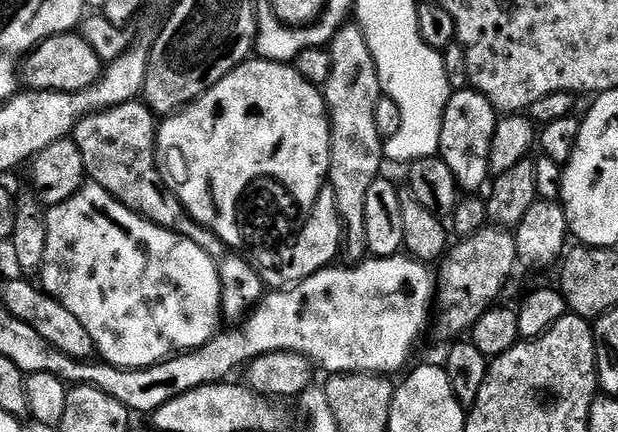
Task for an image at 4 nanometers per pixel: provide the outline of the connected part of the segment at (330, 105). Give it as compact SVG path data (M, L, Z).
M340 27L330 36L329 43L331 67L327 70L325 86L322 88L323 98L327 101L327 114L331 120L329 185L335 190L346 242L362 244L367 233L365 197L369 185L373 185L380 174L379 166L385 163L385 139L375 116L375 104L381 95L381 84L373 53L360 27Z

